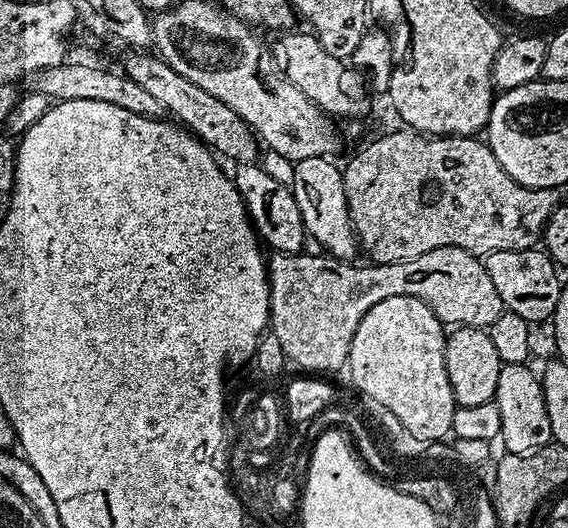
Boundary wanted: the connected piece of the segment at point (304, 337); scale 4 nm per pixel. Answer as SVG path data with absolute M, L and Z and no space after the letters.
M436 247L436 251L428 251L428 255L416 255L416 259L408 259L400 263L384 263L376 265L365 263L366 265L358 266L358 263L349 261L340 261L337 257L329 255L319 255L317 252L303 251L300 253L275 253L271 252L268 257L268 272L270 274L270 324L269 332L274 333L283 347L284 355L291 366L299 365L302 371L309 371L314 375L330 375L333 369L338 369L347 364L350 359L350 348L352 347L352 335L356 335L356 327L360 327L360 319L376 307L376 303L384 303L384 299L396 299L397 297L415 297L420 299L428 307L432 307L434 314L442 320L443 326L446 327L465 327L467 329L485 329L489 330L492 323L499 318L502 312L505 312L503 299L497 294L497 288L493 286L491 277L488 275L485 264L475 254L464 251L460 247Z

